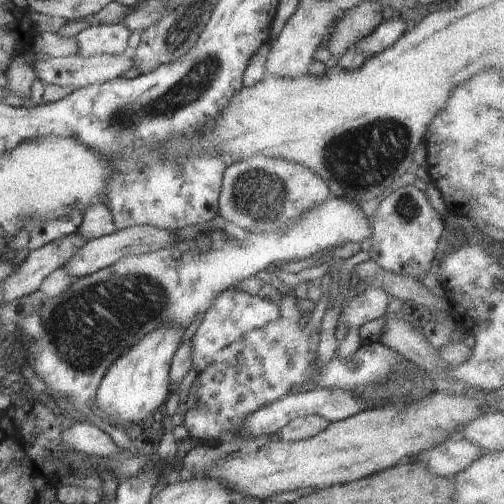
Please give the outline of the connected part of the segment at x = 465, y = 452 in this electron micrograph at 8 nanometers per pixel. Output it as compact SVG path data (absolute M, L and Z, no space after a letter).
M454 438L444 440L442 444L438 444L436 448L429 450L423 457L428 464L428 470L436 476L457 475L464 472L472 462L476 462L480 456L486 454L486 450L482 450L480 446L468 442L466 438Z

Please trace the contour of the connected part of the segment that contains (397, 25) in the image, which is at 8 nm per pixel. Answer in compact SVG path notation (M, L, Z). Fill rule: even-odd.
M394 16L390 20L384 20L376 30L359 40L356 44L362 52L366 52L369 57L384 52L386 48L390 48L403 34L406 28L406 22L402 16Z

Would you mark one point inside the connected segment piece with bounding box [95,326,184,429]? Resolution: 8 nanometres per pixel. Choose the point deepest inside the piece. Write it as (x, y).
(137, 384)

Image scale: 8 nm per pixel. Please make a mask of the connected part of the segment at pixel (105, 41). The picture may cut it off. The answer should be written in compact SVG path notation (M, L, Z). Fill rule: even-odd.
M122 23L89 26L75 36L78 42L78 56L90 58L96 54L121 55L128 46L130 35L130 30Z

